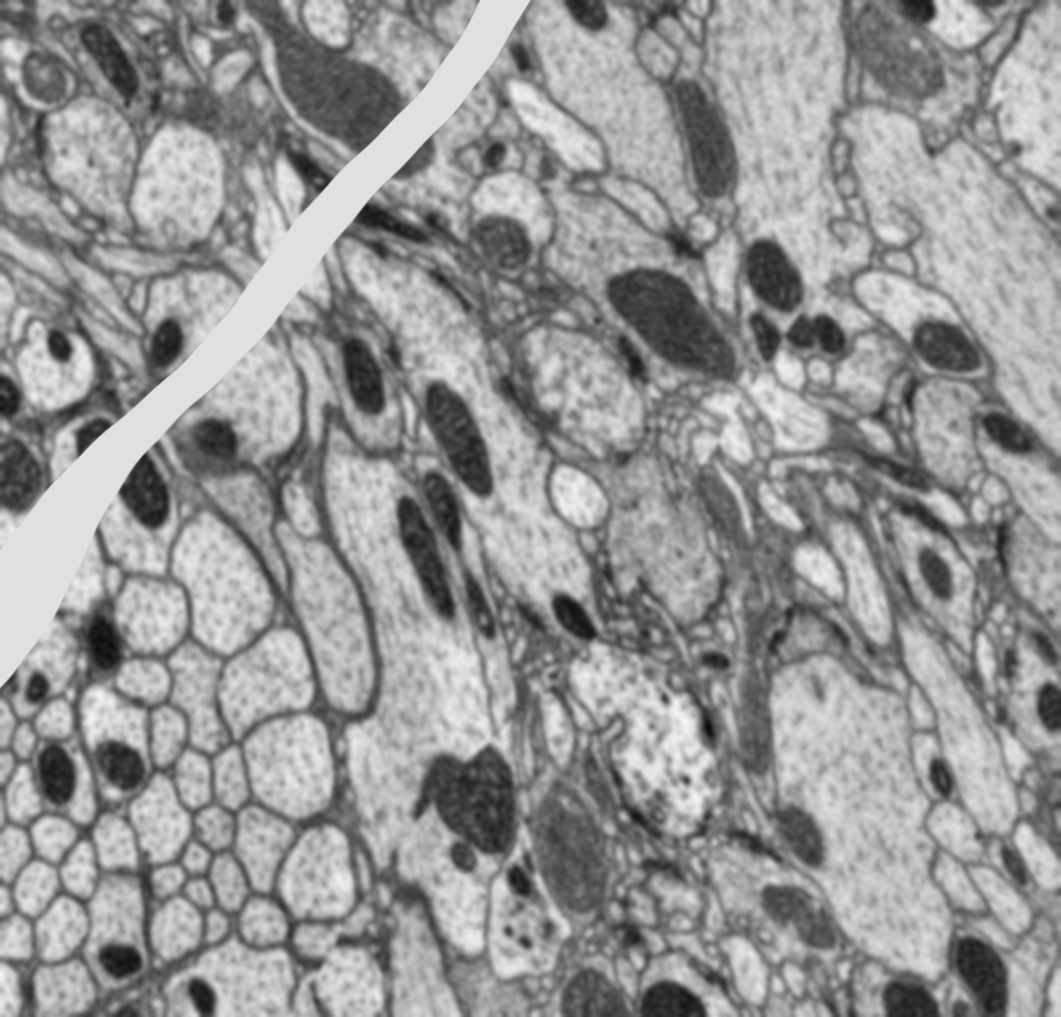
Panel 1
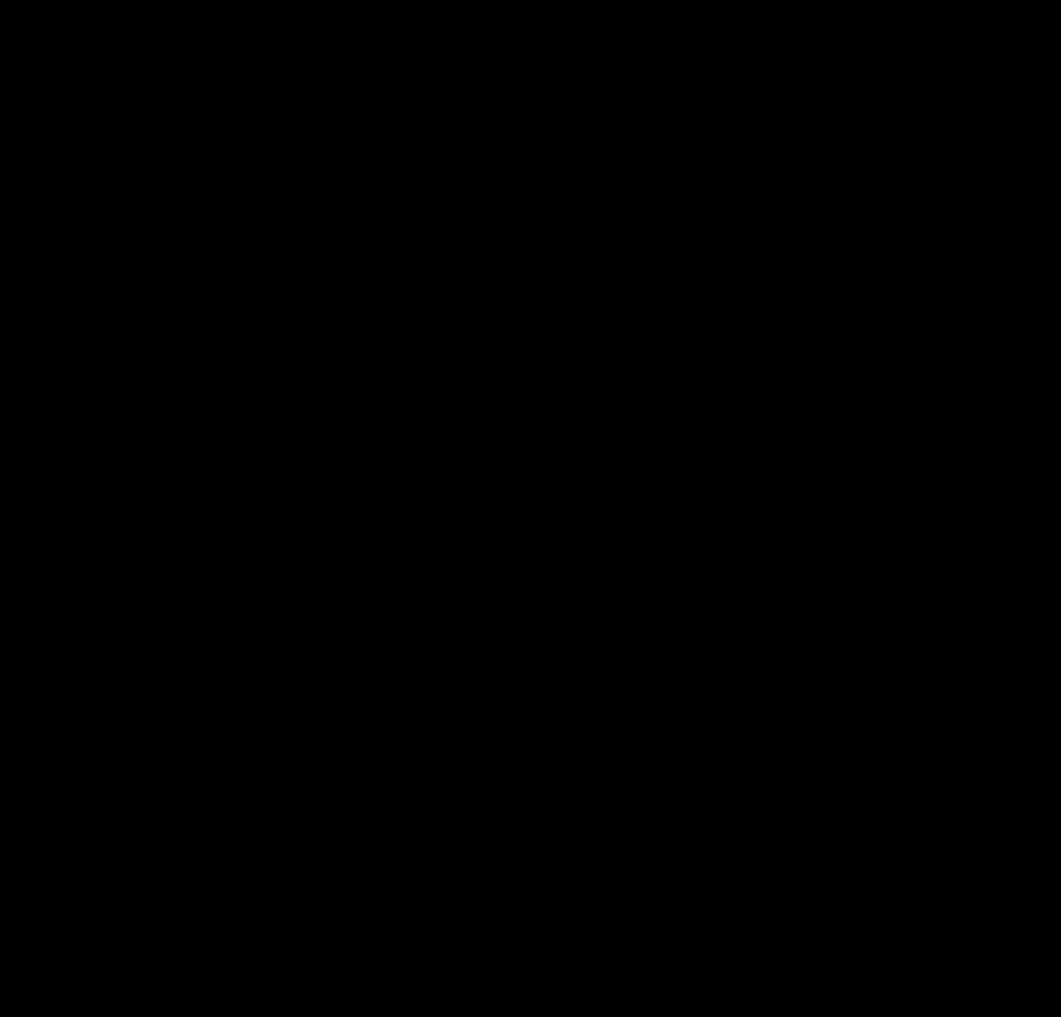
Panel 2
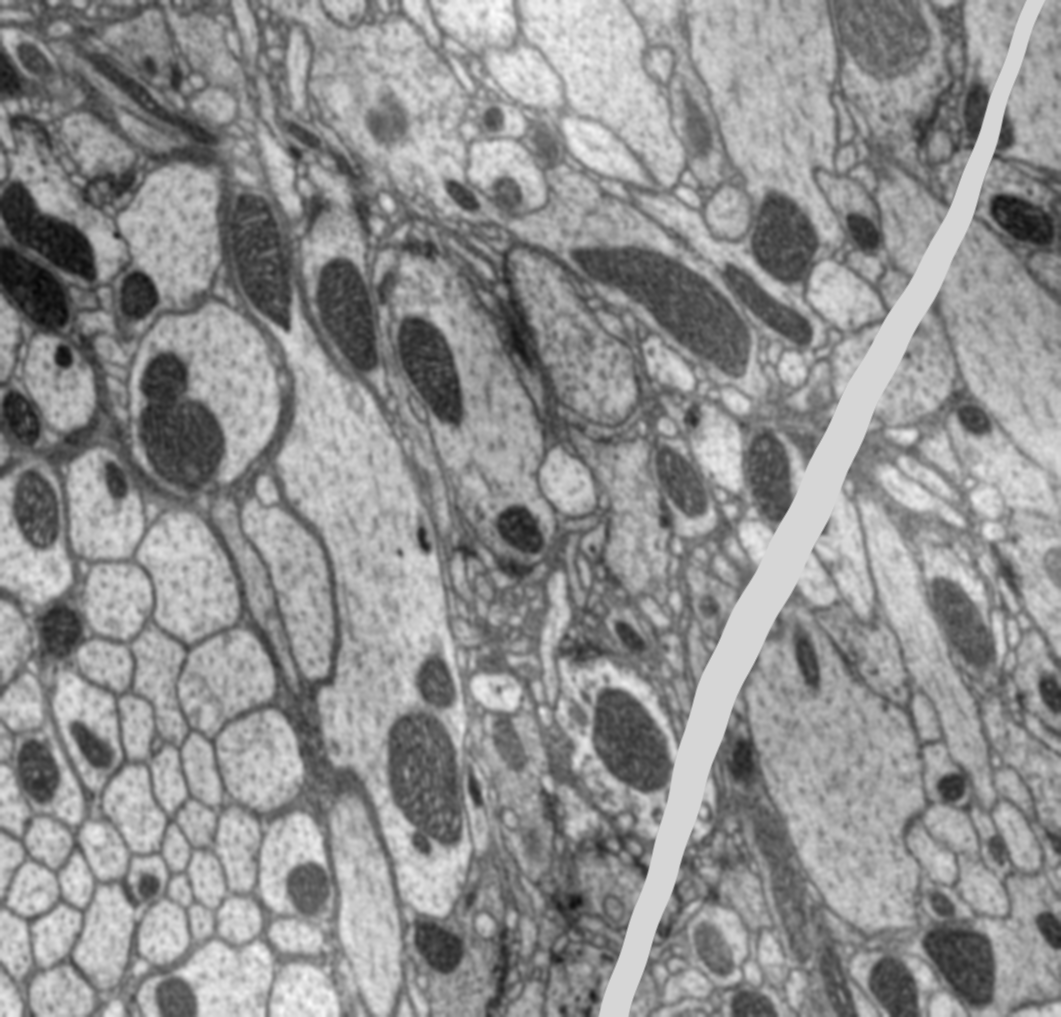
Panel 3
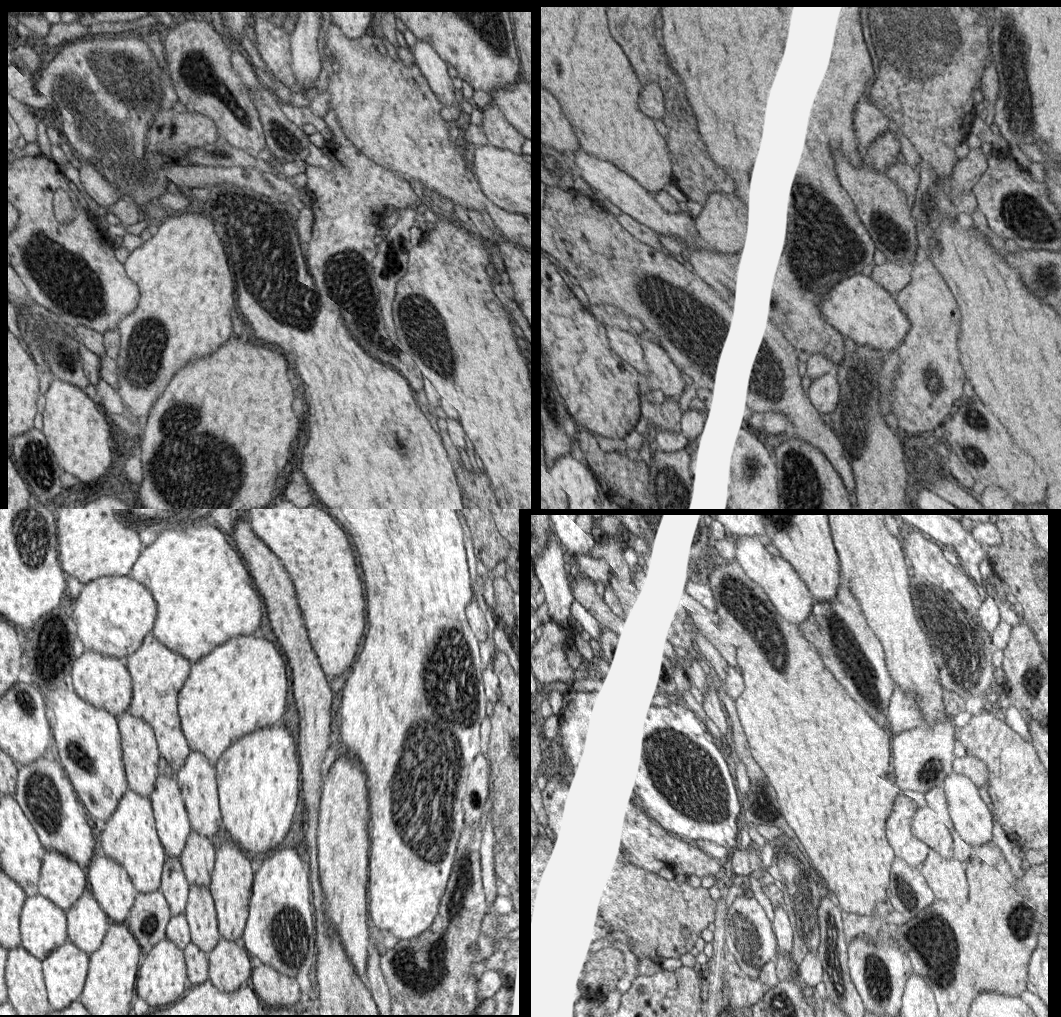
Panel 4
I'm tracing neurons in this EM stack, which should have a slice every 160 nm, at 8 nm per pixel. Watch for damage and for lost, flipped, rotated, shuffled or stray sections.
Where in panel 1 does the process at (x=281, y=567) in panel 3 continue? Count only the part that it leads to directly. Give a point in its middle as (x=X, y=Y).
(x=328, y=602)

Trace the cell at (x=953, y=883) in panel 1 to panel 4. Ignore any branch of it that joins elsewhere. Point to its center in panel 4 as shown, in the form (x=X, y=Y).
(x=900, y=824)

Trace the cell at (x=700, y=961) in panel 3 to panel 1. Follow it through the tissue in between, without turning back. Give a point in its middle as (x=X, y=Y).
(x=750, y=969)

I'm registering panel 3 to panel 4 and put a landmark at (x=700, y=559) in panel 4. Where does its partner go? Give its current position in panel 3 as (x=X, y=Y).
(x=704, y=530)

